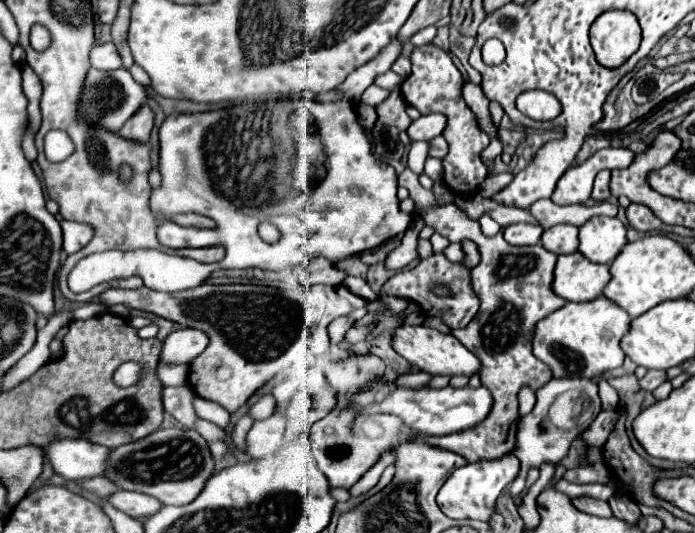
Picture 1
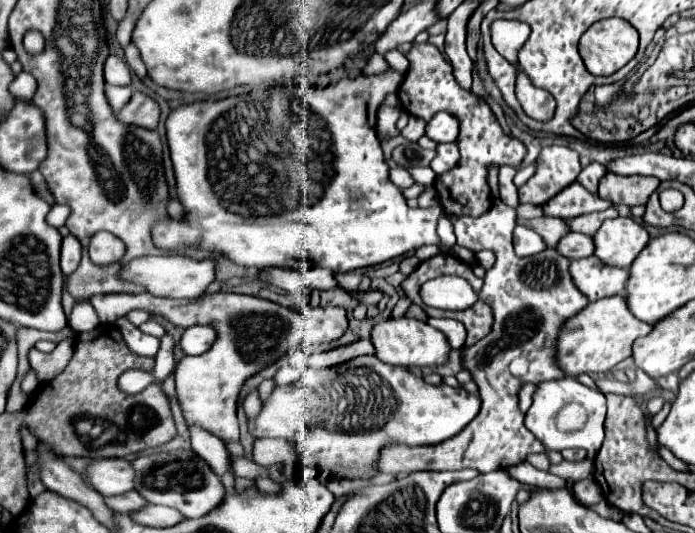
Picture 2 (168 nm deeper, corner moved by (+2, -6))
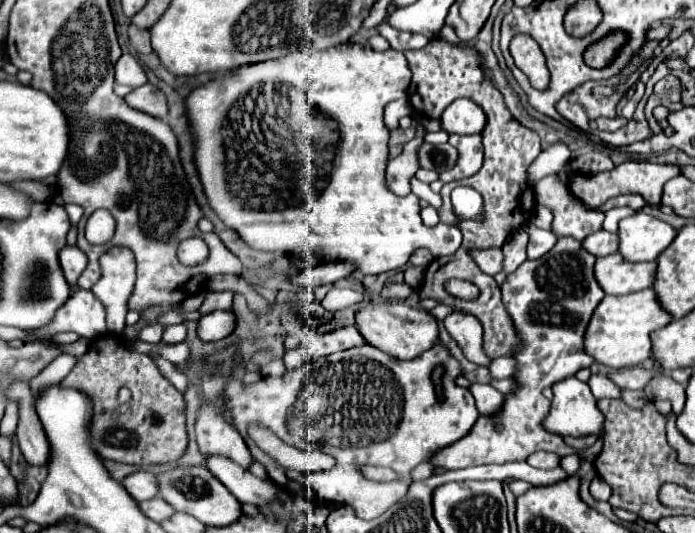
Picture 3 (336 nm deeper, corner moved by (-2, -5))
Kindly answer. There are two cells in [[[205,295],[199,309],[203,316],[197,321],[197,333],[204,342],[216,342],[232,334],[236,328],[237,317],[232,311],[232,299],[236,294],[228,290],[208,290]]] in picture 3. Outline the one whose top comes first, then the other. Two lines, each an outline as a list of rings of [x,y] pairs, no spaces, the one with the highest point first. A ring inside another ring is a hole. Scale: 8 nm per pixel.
[[[214,290],[206,291],[204,302],[200,306],[199,312],[202,315],[210,314],[210,312],[215,312],[218,310],[233,310],[233,298],[236,295],[232,291],[224,290],[224,292],[214,292]]]
[[[218,310],[205,314],[197,321],[197,333],[204,342],[222,340],[234,332],[237,320],[236,314],[231,310]]]

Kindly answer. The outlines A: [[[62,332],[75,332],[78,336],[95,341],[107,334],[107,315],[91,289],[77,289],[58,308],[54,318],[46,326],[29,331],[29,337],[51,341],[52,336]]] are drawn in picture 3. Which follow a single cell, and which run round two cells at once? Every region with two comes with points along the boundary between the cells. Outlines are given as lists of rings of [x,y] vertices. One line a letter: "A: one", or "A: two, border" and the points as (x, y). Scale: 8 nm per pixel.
A: one

